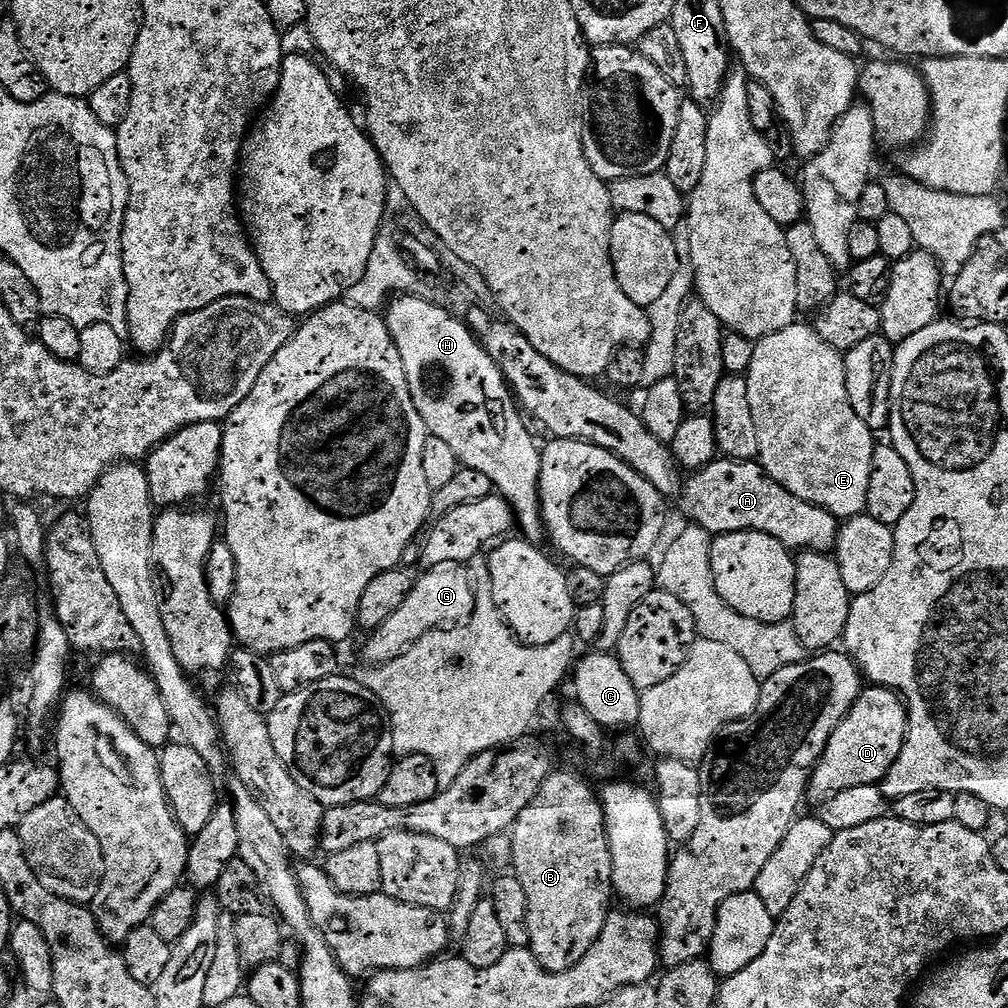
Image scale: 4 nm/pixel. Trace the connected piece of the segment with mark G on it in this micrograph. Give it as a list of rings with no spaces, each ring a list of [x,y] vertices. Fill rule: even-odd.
[[[440,564],[436,568],[428,568],[425,576],[421,580],[417,579],[412,585],[410,594],[382,626],[378,626],[371,633],[372,636],[364,644],[364,656],[369,665],[384,664],[387,660],[393,660],[400,653],[405,652],[411,644],[418,642],[428,632],[443,630],[449,626],[459,626],[465,623],[472,616],[472,611],[476,609],[476,590],[473,577],[468,577],[469,569],[462,564]]]

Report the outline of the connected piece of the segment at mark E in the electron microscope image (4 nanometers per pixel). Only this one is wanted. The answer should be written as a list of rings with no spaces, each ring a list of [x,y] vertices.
[[[794,322],[774,334],[764,336],[755,341],[754,359],[750,361],[750,370],[746,374],[748,393],[750,394],[750,414],[754,414],[754,430],[758,430],[758,463],[765,474],[774,482],[778,482],[790,494],[802,498],[808,504],[818,506],[837,518],[851,518],[859,516],[868,507],[868,491],[870,490],[870,470],[872,469],[872,455],[876,449],[874,433],[868,429],[866,422],[854,414],[854,406],[850,406],[850,398],[846,394],[846,370],[844,356],[831,348],[824,339],[816,333],[815,327],[808,328],[801,322]]]

